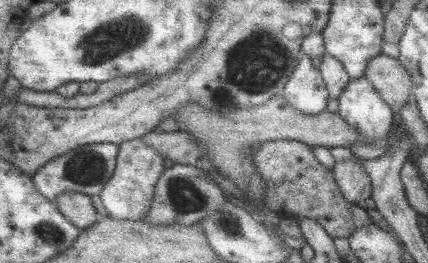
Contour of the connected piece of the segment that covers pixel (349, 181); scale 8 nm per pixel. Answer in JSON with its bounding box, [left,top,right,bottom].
[331,157,372,204]

